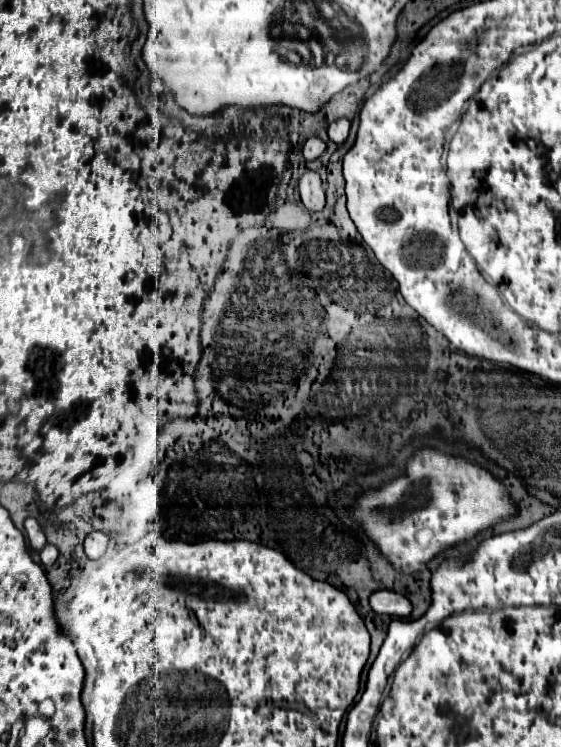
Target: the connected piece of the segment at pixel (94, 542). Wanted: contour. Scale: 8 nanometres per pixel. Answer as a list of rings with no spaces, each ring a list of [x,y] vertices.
[[[101,531],[89,533],[87,539],[85,539],[85,555],[89,559],[99,559],[105,553],[105,549],[107,549],[107,541],[109,541],[107,535],[101,533]]]

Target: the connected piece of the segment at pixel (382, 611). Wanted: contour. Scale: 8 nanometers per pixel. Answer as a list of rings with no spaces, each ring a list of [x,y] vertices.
[[[379,589],[371,595],[371,607],[379,615],[393,615],[393,617],[409,617],[413,611],[411,601],[395,591]]]

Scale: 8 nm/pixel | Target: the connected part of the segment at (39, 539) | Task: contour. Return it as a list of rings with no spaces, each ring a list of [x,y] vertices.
[[[29,517],[25,521],[25,531],[27,531],[27,537],[29,537],[29,543],[33,549],[43,549],[45,545],[45,533],[43,533],[43,527],[39,525],[39,521],[35,517]]]

